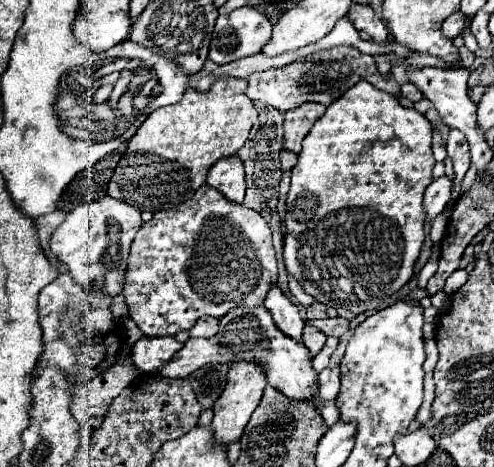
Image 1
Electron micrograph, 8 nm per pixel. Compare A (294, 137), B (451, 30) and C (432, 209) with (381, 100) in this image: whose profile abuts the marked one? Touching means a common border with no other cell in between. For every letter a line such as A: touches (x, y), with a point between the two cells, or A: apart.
A: touches (310, 129)
B: apart
C: touches (423, 200)

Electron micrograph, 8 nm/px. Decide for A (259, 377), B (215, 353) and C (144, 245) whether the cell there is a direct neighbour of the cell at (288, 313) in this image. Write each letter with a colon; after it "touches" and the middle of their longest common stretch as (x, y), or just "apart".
A: apart
B: touches (278, 328)
C: touches (268, 293)

